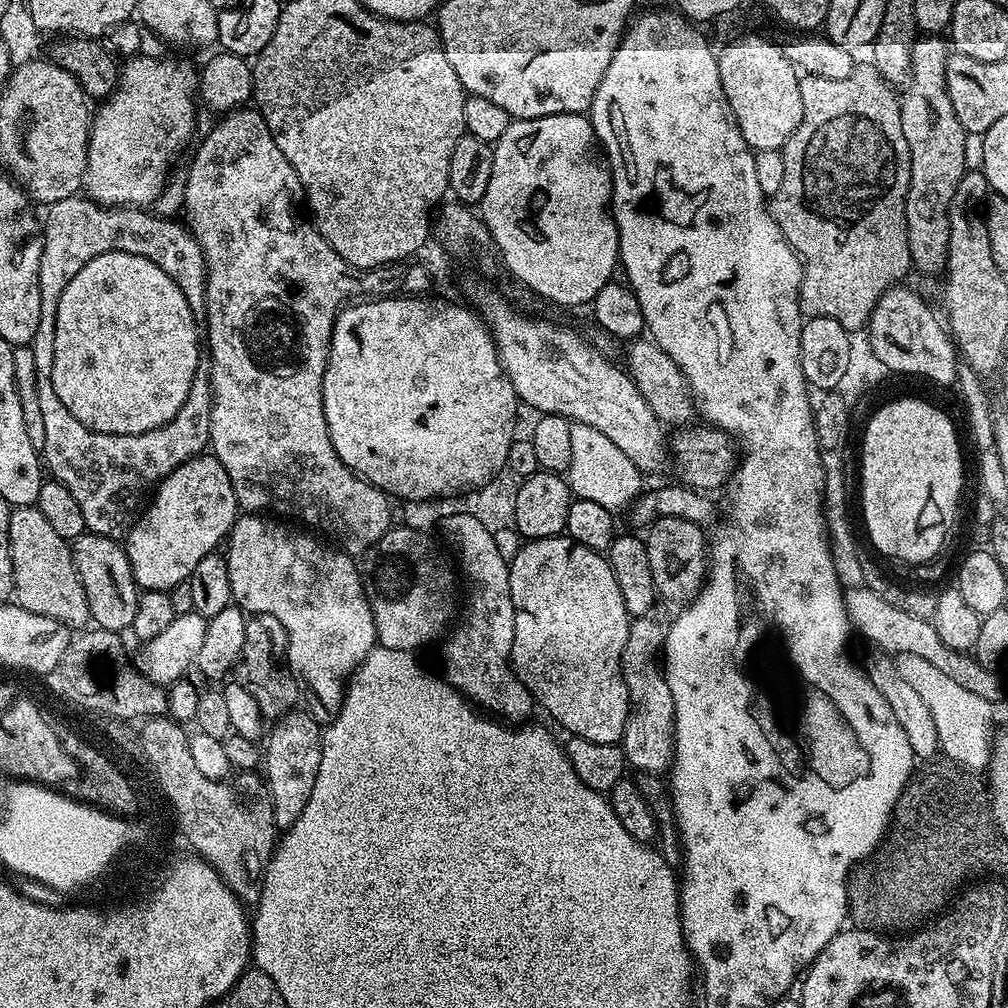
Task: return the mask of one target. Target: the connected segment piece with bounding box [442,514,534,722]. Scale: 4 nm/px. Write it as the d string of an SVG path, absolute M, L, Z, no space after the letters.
M474 514L445 516L443 532L452 542L451 551L464 571L463 579L468 580L468 605L462 608L464 621L460 625L457 623L443 641L443 675L473 705L489 708L484 710L508 722L527 721L534 709L534 697L516 675L512 663L516 607L514 598L510 598L509 561L498 554L498 546L494 546L492 537L493 529L482 526Z

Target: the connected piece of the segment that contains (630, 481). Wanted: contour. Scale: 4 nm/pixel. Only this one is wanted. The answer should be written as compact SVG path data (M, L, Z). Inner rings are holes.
M573 423L570 430L570 466L566 473L569 488L573 497L590 502L598 502L598 506L606 506L613 510L627 509L637 496L641 495L640 480L642 473L602 434L602 430L594 430L594 426Z

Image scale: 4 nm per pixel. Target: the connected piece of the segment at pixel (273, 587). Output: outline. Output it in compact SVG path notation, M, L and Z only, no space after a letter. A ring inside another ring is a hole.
M240 514L237 515L236 521L233 523L230 533L230 542L228 552L226 551L226 559L228 561L228 569L230 570L230 586L232 587L233 601L239 607L243 608L245 613L255 614L265 612L266 614L274 614L274 618L278 618L278 622L282 622L282 626L286 626L288 631L288 655L286 657L287 667L291 668L293 673L298 677L299 683L305 689L312 691L312 696L325 708L329 714L335 714L340 711L340 706L344 702L344 693L352 679L353 672L360 667L366 657L368 657L373 648L377 647L376 627L374 626L374 618L372 617L372 607L368 605L366 595L365 581L360 581L360 572L356 569L357 561L349 556L343 550L337 550L335 547L327 548L324 544L319 544L315 540L315 535L304 532L291 532L288 528L283 528L275 519L269 518L264 514Z

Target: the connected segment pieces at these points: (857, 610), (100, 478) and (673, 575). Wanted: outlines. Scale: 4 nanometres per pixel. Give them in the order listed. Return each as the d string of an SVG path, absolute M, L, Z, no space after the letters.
M867 586L861 588L848 588L844 593L844 605L848 611L848 622L853 629L856 628L872 644L877 644L879 651L884 654L921 655L938 670L950 674L952 678L974 694L986 698L989 702L995 701L1000 692L1000 680L995 671L989 670L978 663L971 655L955 652L938 638L938 630L934 630L931 620L914 618L914 614L906 614L906 610L898 610L890 601L884 599L879 591Z
M77 194L47 205L45 212L48 213L42 216L44 245L38 266L40 317L38 318L38 330L30 345L34 354L34 366L38 374L38 407L42 409L42 419L46 430L42 460L51 479L64 484L66 490L70 490L70 494L74 494L74 502L78 502L78 507L82 510L85 529L97 532L99 536L120 538L136 524L138 513L142 508L140 499L146 494L148 496L176 467L201 455L209 447L210 414L212 413L212 383L208 380L210 368L204 362L197 366L188 397L183 402L181 409L178 410L177 416L168 424L137 436L111 436L90 430L86 426L82 426L82 422L78 422L78 418L74 418L74 414L70 414L70 410L66 410L66 406L62 406L62 398L58 398L58 394L54 394L52 367L54 366L54 326L58 314L58 298L62 298L62 290L66 290L70 278L74 278L74 274L78 274L78 270L82 270L82 266L86 266L86 262L90 262L90 258L98 258L98 254L106 254L107 252L125 252L150 258L150 262L161 267L181 288L182 294L185 295L193 309L200 310L203 309L206 298L208 267L204 261L204 251L200 249L199 242L183 223L180 225L178 221L167 220L164 216L151 216L151 211L131 206L125 208L101 206L96 201L89 200L87 195Z
M663 516L647 525L648 536L643 537L646 555L650 557L650 571L654 574L654 586L661 597L673 600L676 606L691 602L704 586L710 548L704 544L705 529L699 524L677 516Z

